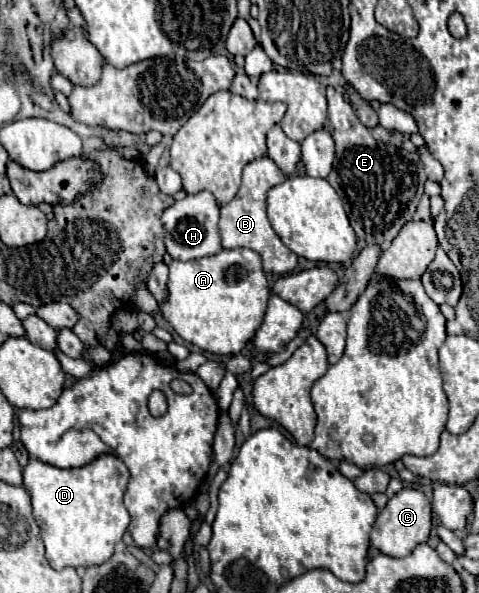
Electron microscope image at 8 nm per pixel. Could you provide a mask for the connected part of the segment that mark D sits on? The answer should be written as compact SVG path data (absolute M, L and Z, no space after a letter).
M101 455L77 469L59 469L31 457L23 469L23 485L31 495L33 515L47 549L45 557L53 569L105 563L131 523L131 515L123 503L129 469L115 455Z

